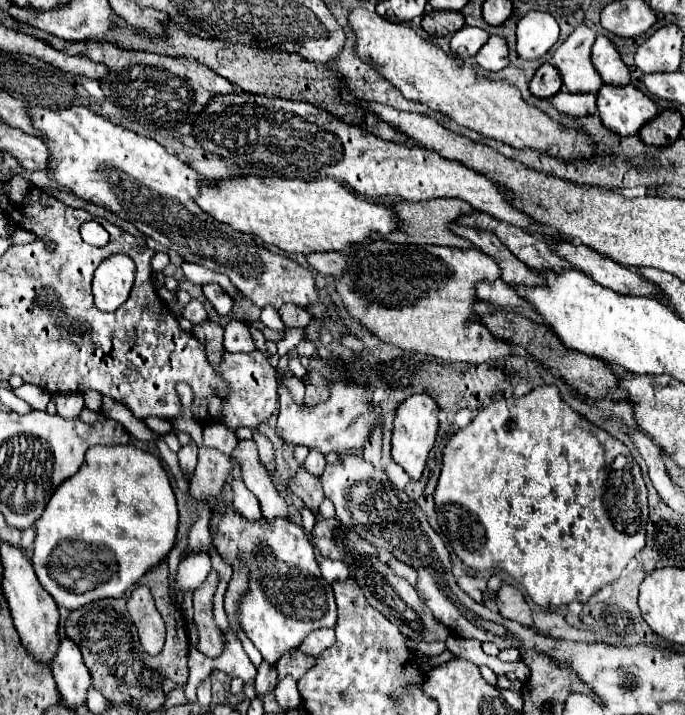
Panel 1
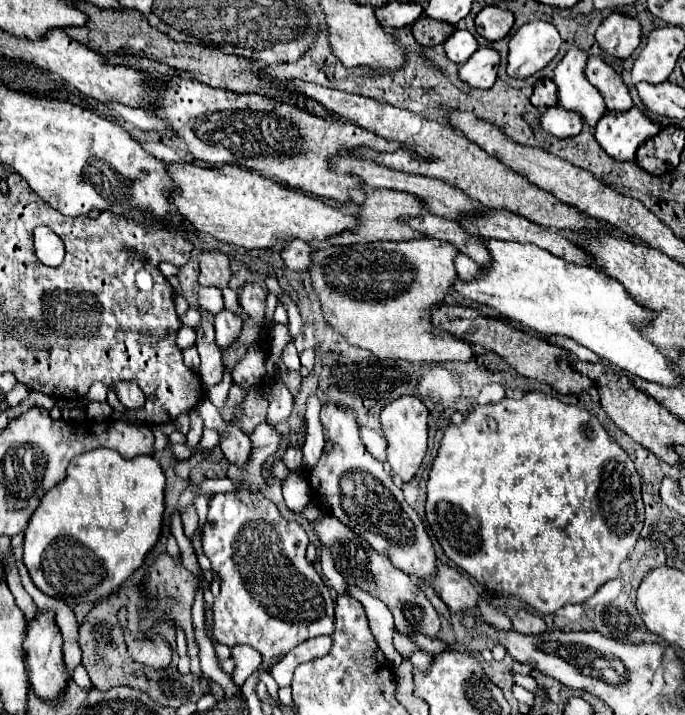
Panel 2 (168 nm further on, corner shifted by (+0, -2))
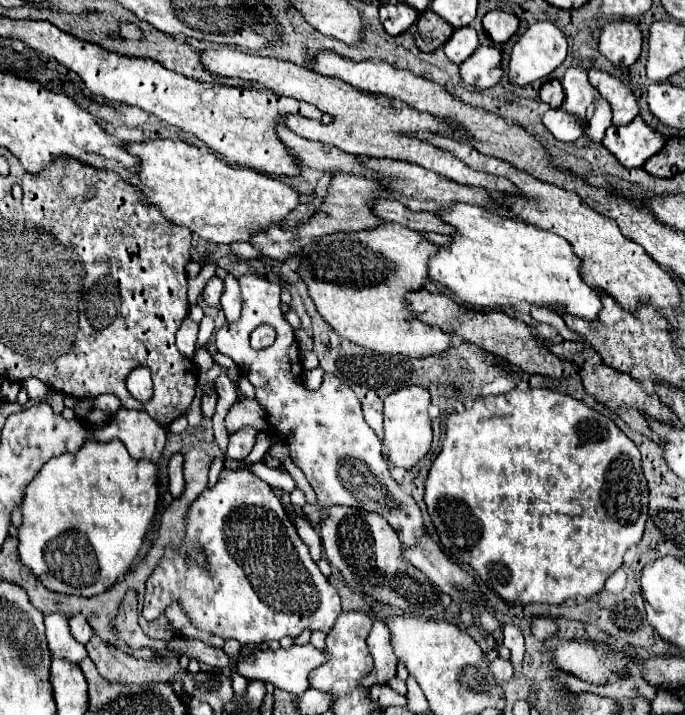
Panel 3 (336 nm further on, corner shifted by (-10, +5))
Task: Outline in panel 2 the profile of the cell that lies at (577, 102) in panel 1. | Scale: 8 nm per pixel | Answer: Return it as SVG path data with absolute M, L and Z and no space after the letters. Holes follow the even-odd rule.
M552 106L552 108L546 108L542 112L540 126L546 132L550 132L552 136L570 138L570 136L580 134L580 130L582 130L584 124L582 124L582 116L574 116L572 112L566 112L564 108Z

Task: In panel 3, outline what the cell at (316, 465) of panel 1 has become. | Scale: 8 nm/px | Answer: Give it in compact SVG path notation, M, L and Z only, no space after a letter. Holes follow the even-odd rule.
M316 367L316 369L312 369L312 371L306 371L306 375L304 375L304 385L306 385L308 389L320 389L322 379L324 379L324 371L322 371L320 367Z

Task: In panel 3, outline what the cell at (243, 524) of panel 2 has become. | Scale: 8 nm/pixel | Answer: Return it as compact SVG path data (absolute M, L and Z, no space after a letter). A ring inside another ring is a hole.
M224 467L218 483L212 489L204 489L190 505L186 531L184 547L176 553L166 549L162 561L146 581L146 599L142 611L146 621L160 617L160 613L164 613L170 603L182 601L184 611L198 629L210 631L222 639L232 637L240 641L240 645L278 641L286 635L298 637L306 629L328 633L334 627L336 617L342 613L336 587L320 573L318 565L312 561L308 545L298 537L294 523L284 511L280 499L274 495L272 487L258 479L252 471L232 471ZM192 547L204 547L210 563L210 573L186 563Z

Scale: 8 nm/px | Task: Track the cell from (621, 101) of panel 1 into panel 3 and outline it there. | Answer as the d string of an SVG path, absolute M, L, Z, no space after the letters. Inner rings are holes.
M640 115L622 127L610 125L602 145L628 169L642 167L648 157L664 147L666 139L654 131Z

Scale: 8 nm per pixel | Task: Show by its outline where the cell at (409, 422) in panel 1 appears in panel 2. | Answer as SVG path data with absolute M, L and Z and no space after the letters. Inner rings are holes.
M400 396L386 404L380 412L382 430L388 442L388 464L396 476L402 478L402 482L408 482L420 468L422 458L426 454L426 442L428 442L428 408L416 398L416 396Z

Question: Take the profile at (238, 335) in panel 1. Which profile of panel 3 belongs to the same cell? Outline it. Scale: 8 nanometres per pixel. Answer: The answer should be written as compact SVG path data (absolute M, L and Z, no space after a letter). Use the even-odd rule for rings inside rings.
M228 275L224 279L224 293L222 293L222 301L220 301L224 313L226 313L226 321L236 321L240 319L240 287L238 287L238 281Z

